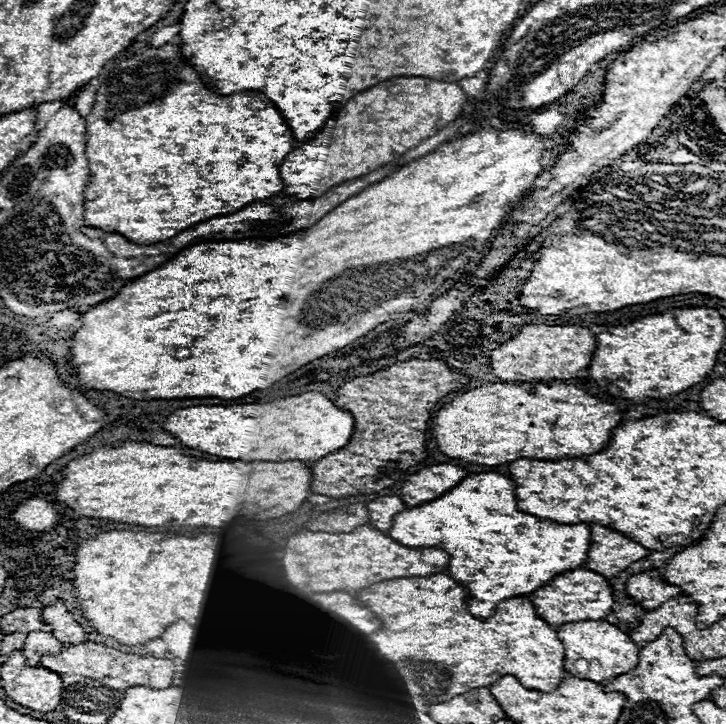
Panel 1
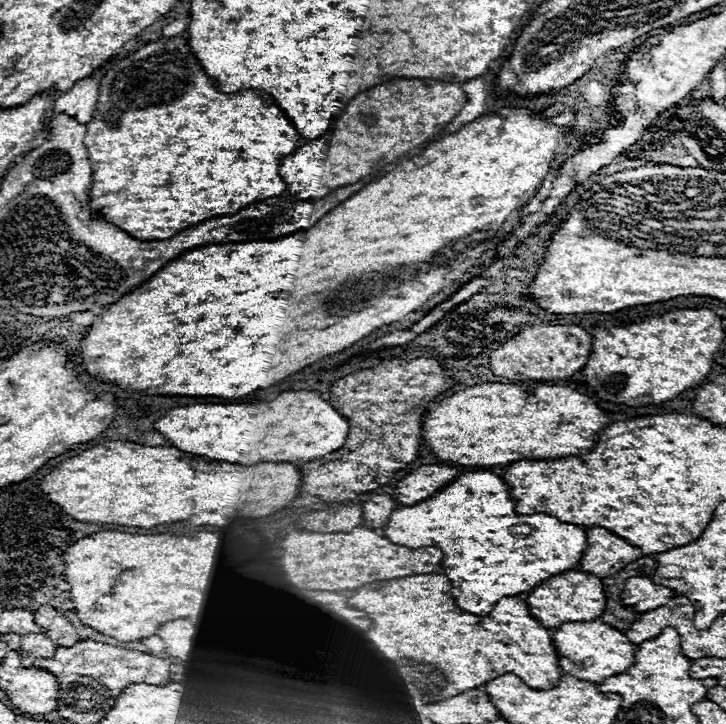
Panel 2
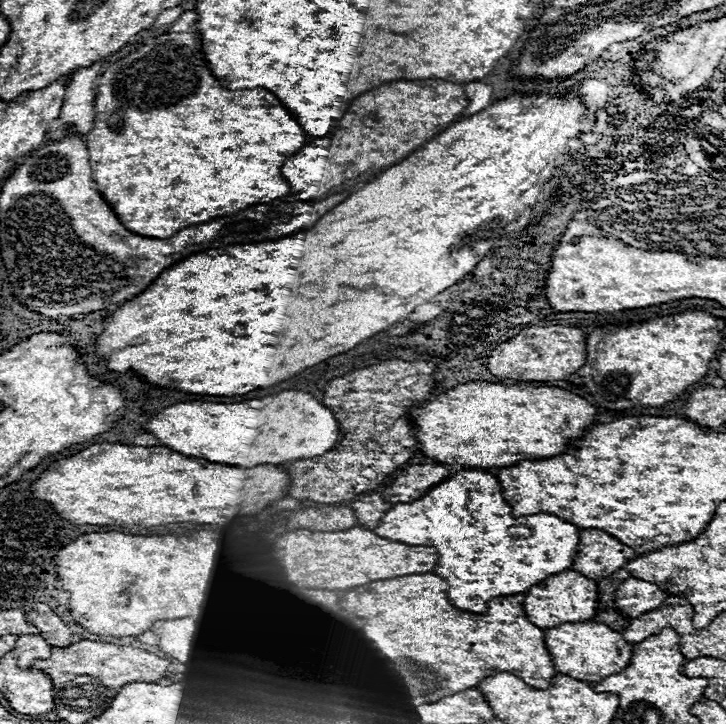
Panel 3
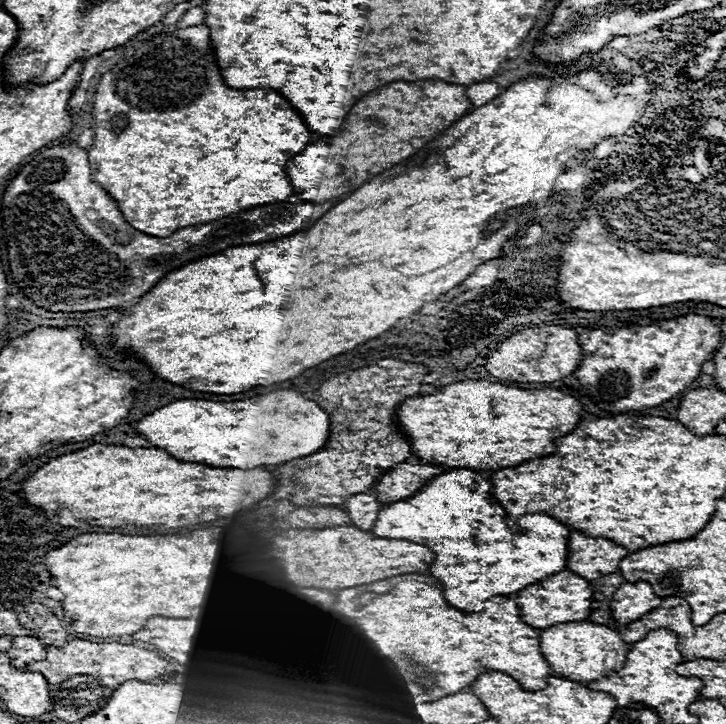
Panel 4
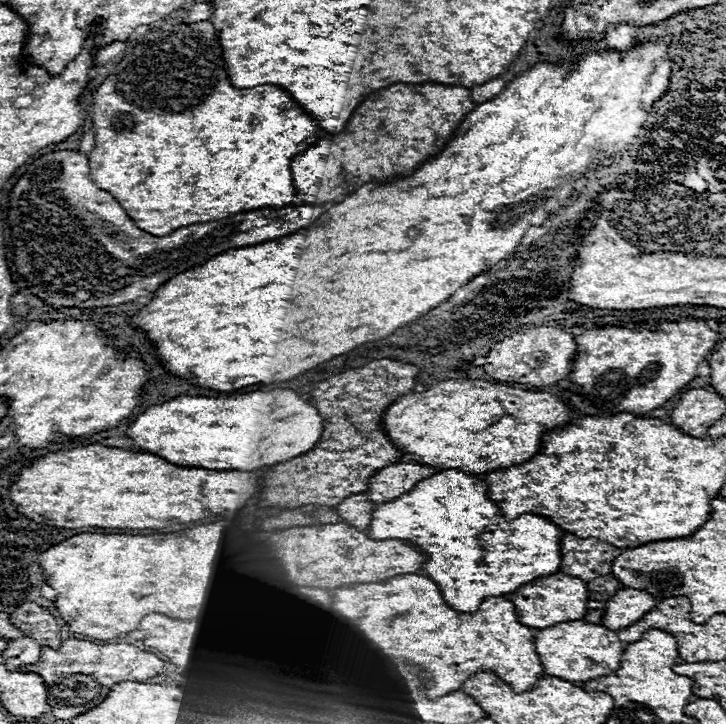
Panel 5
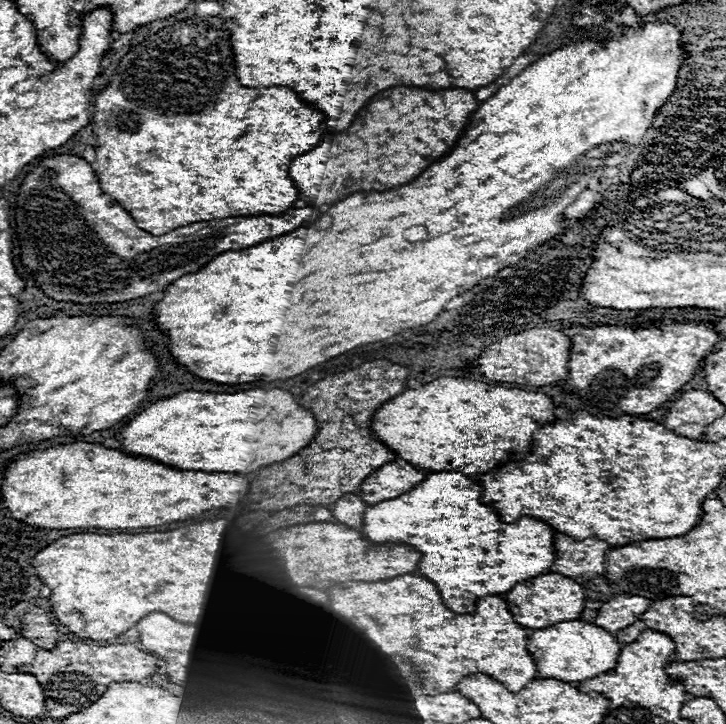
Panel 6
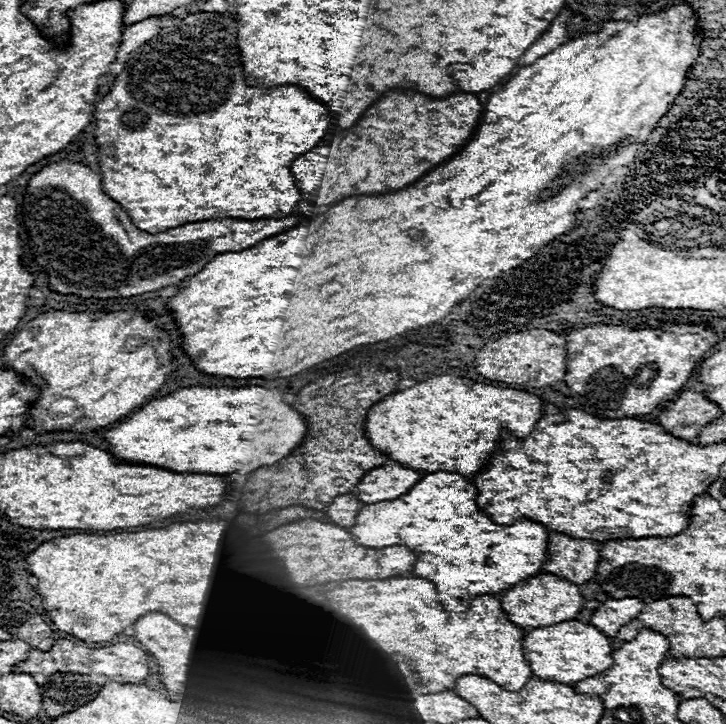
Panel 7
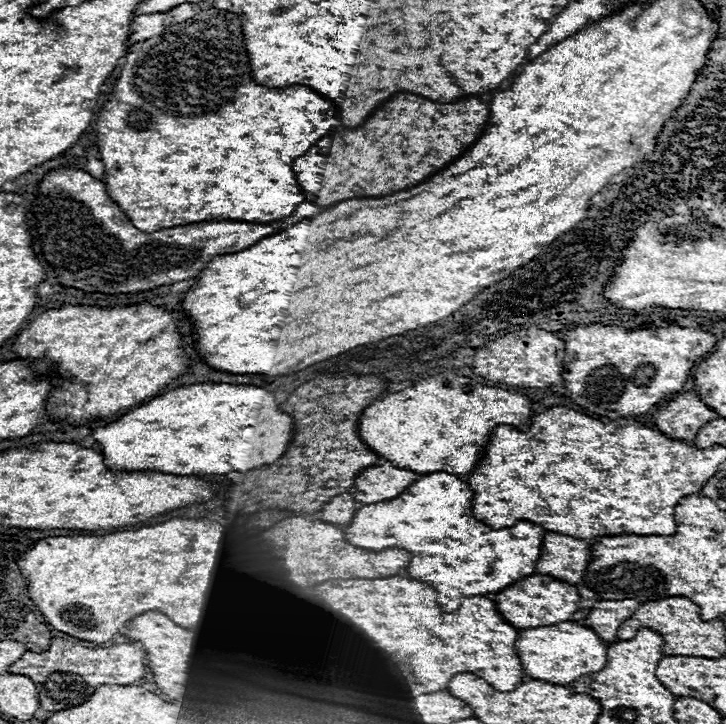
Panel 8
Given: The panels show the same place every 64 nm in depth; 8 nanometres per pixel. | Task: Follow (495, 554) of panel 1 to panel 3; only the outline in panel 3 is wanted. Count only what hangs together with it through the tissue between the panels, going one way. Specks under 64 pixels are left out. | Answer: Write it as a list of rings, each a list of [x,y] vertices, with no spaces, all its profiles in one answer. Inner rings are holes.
[[[482,470],[458,472],[434,486],[422,498],[410,504],[396,504],[386,512],[386,516],[382,516],[382,524],[374,532],[382,538],[402,542],[408,546],[434,546],[438,550],[436,574],[448,582],[450,602],[456,608],[472,614],[484,614],[488,610],[490,598],[522,594],[526,592],[526,588],[538,584],[538,580],[544,580],[554,572],[570,570],[580,544],[580,530],[574,524],[566,524],[564,520],[552,514],[532,514],[514,518],[510,504],[506,504],[502,496],[502,486],[498,484],[498,478]],[[522,524],[532,530],[528,538],[516,538],[508,532],[510,526]]]

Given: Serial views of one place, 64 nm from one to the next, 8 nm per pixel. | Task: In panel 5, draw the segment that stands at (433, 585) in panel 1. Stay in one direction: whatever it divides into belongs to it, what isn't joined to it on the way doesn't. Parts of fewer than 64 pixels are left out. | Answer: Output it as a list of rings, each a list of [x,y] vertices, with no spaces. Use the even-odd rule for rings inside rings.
[[[404,574],[384,582],[338,588],[334,592],[332,610],[356,624],[360,632],[396,664],[414,702],[456,692],[466,678],[478,672],[496,672],[514,692],[532,690],[532,686],[544,678],[534,632],[518,622],[516,606],[504,596],[486,598],[478,612],[460,614],[446,606],[434,580]]]

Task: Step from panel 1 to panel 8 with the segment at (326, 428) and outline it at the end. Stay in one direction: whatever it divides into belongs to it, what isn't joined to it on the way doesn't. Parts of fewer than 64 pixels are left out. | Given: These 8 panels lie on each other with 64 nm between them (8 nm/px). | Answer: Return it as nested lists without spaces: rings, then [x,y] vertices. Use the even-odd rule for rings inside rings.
[[[192,384],[192,386],[182,386],[182,388],[176,388],[172,392],[166,392],[138,408],[132,408],[128,414],[120,416],[118,420],[102,426],[102,428],[96,428],[94,430],[94,440],[102,446],[102,454],[104,454],[104,460],[106,460],[106,466],[112,468],[112,470],[134,470],[134,472],[166,472],[166,474],[182,474],[182,476],[204,476],[204,474],[228,474],[228,472],[248,472],[252,468],[258,468],[258,466],[264,466],[264,464],[272,464],[276,462],[290,446],[292,442],[292,436],[294,436],[294,420],[292,416],[288,416],[286,412],[282,412],[276,404],[276,398],[272,392],[264,390],[264,388],[256,388],[256,386],[232,386],[232,384]]]

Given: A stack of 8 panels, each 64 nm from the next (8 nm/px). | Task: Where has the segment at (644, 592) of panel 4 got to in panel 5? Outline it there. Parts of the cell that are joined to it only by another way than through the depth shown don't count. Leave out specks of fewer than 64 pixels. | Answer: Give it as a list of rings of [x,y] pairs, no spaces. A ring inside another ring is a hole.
[[[622,588],[606,604],[606,614],[602,618],[602,624],[610,630],[630,626],[636,620],[640,620],[640,616],[644,616],[656,604],[658,604],[656,598],[650,596],[648,592],[634,590],[634,588]]]

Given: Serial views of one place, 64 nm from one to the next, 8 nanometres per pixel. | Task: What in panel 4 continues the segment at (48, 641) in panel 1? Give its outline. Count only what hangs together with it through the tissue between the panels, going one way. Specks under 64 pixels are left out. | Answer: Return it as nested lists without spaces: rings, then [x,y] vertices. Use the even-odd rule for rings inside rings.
[[[16,636],[8,654],[18,668],[26,668],[30,662],[46,658],[46,646],[34,636]]]

